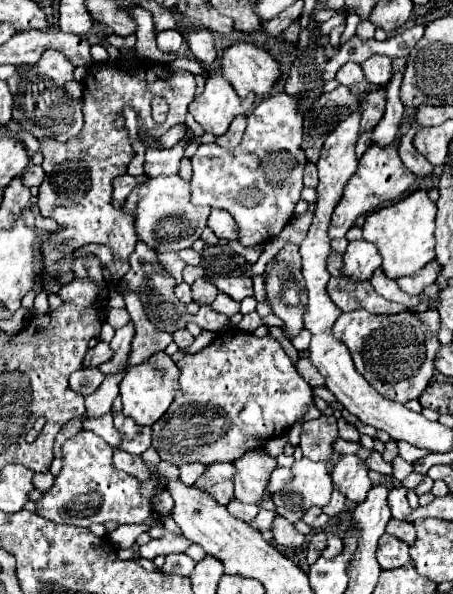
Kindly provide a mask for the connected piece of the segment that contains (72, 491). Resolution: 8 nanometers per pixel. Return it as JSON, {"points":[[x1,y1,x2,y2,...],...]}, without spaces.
{"points":[[81,430,61,446,61,460,63,468,59,476,55,476,53,486,35,502,35,512,39,516,55,524,89,528,91,524,103,524,107,520,115,520,119,524,139,524,153,514,151,500,139,494,141,484,127,472,113,468,111,446,107,446,101,436]]}

